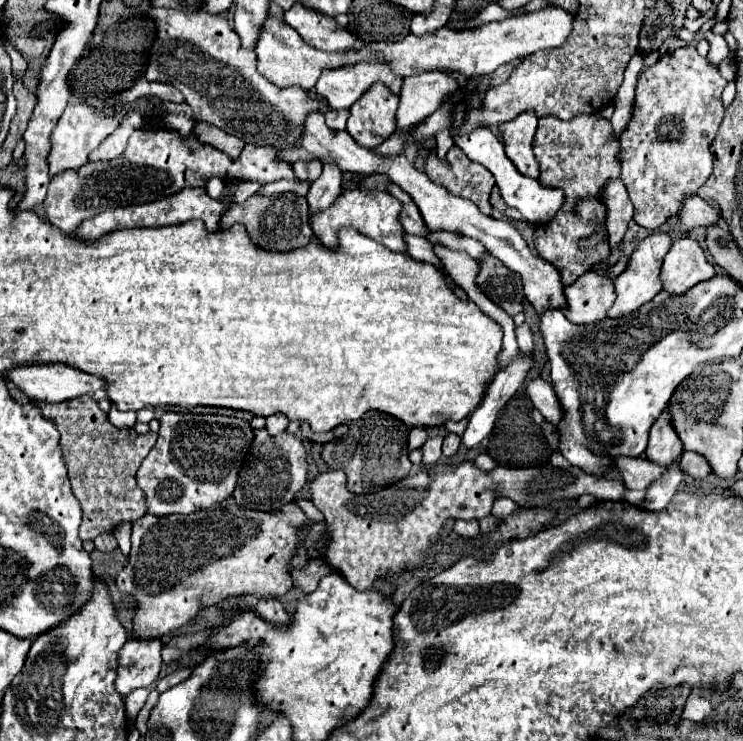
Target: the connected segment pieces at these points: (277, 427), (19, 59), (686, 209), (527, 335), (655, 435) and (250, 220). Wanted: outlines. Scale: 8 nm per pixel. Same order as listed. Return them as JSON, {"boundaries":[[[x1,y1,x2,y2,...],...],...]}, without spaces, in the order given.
{"boundaries":[[[276,413,276,415,270,415,268,419,266,419,266,429,268,429,268,433,270,435,278,435,278,433,282,433,286,427,288,427,288,417,286,415,282,415,282,413]],[[6,43,4,45,4,51,6,51,6,53,10,55,10,59,12,59,12,65,14,65,12,69,16,69,18,73,22,73,22,71,24,71,24,67,26,67,24,57,22,57,22,55,20,55,20,53,18,53,18,51,16,51,16,49,10,45,10,43]],[[690,195,682,201,682,207,678,211,678,219,680,219,680,229,690,231,694,227,702,227,702,225,714,225,718,221,716,211,706,209,712,207,710,203,706,203,702,197,698,195]],[[524,323,522,327,516,329,516,337,518,337,518,347,524,355,530,355,532,353,532,333,528,329,528,325]],[[664,411,654,427,650,429,650,439,648,439,648,447,646,447,646,457,652,463,658,465,668,465,674,463,680,455,682,455,682,443,676,435,676,431,670,425,670,415]],[[278,193,278,195,270,195,270,197,252,195,250,199,246,199,240,205,232,203,230,211,226,211,226,215,220,221,220,231,226,231,236,223,244,225,252,243,264,251,284,253,284,251,300,249,300,247,306,247,310,243,310,239,314,237,314,231,310,227,308,203,304,197,300,197,296,193]]]}

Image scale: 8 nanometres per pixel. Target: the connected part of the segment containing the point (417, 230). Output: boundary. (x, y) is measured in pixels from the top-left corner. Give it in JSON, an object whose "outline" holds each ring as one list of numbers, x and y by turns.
{"outline":[[394,183,388,187,388,191,400,201,400,203,404,203,404,211,402,211,402,225,406,227,406,231,410,233,410,235,418,235,418,237,430,237,430,229,426,227,426,223,424,223,424,219,422,219,422,215,420,215,420,211,418,211,418,207,416,207,416,203,410,199,410,195,406,195,400,187,396,187]]}

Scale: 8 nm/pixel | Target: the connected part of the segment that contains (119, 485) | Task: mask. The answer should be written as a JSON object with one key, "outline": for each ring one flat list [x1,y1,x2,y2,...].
{"outline":[[70,399,64,403,56,405,40,405,46,409,46,413,58,423,60,431,60,443,62,443,62,453,66,459,72,491,80,501,82,507,82,525,80,525,80,537,82,539,94,539,96,535,104,531,112,531,118,523,122,521,136,521,138,517,146,515,146,503,144,495,136,485,136,471,144,457,150,453,150,449,156,443,156,433,146,433,138,435,134,429,118,429,114,427,106,413,96,405,96,401,82,401,82,399]]}

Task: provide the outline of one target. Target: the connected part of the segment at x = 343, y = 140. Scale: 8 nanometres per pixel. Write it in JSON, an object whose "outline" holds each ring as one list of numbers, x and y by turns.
{"outline":[[312,111,306,115,298,145,318,159,324,157,338,163,342,171,356,171,364,175,378,171,378,159,374,159,374,153,360,147,348,131,330,129,322,111]]}

